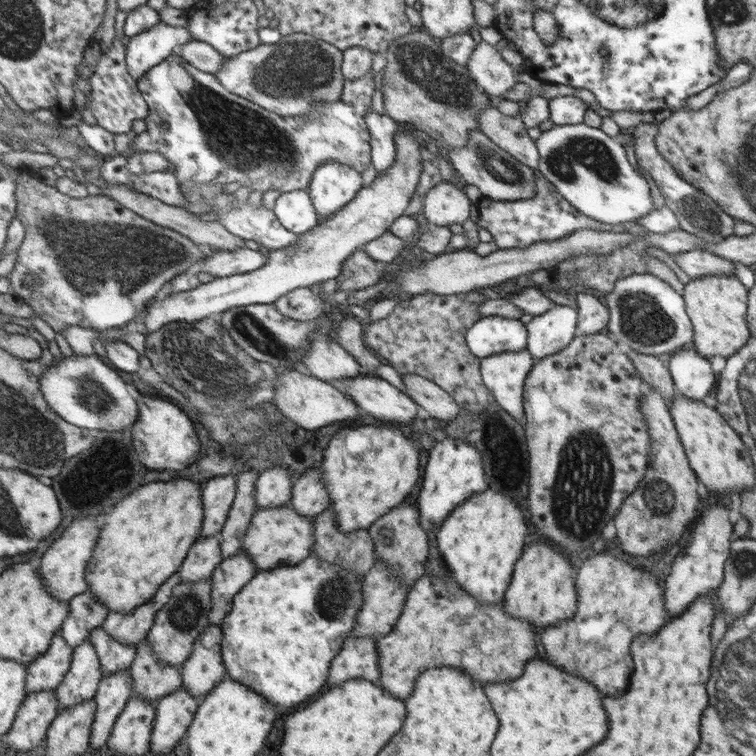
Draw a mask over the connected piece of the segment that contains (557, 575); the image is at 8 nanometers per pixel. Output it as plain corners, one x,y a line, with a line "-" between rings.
534,542
528,546
528,552
524,552
524,560
516,564
516,580
512,580
512,588
508,588
506,612
526,618
534,628
546,628
574,616
576,596
570,557
562,551
556,552
546,542

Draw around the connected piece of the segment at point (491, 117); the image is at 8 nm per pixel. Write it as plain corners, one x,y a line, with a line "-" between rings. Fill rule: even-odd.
488,105
477,118
479,130
502,150
511,154
516,160
530,168
537,169
539,152
535,140
528,137
519,112
514,116
507,116
498,108

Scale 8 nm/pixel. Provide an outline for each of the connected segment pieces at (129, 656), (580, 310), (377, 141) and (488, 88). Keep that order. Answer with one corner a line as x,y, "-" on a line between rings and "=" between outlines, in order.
103,626
93,630
91,640
97,646
106,677
130,669
137,659
138,646
120,642
120,639
109,633
=
593,292
578,293
577,300
577,329
575,334
591,335
600,333
609,323
609,308
602,296
=
368,111
366,121
372,136
371,162
378,173
389,169
397,155
395,133
398,130
398,121
390,118
386,113
=
483,40
474,47
466,67
482,92
501,97
518,84
516,74
521,73
502,59
496,46

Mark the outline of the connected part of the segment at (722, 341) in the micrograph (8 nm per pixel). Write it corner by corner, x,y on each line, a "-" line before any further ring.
736,275
685,279
685,311
693,324
693,341
698,354
707,359
717,354
728,358
748,343
751,332
746,324
746,294
746,286

